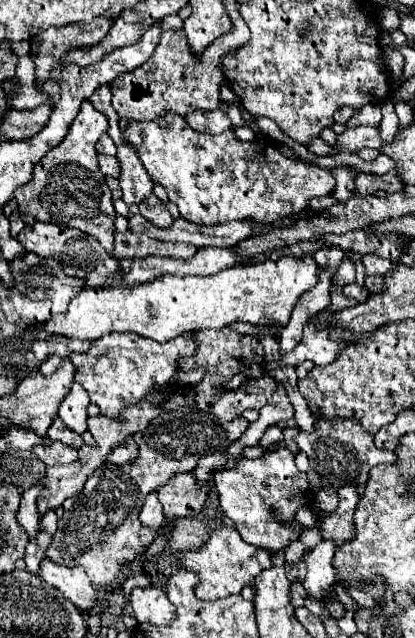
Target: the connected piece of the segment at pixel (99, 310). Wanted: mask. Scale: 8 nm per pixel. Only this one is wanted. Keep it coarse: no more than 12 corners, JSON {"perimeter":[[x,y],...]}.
{"perimeter":[[312,256],[82,288],[72,336],[284,328]]}

